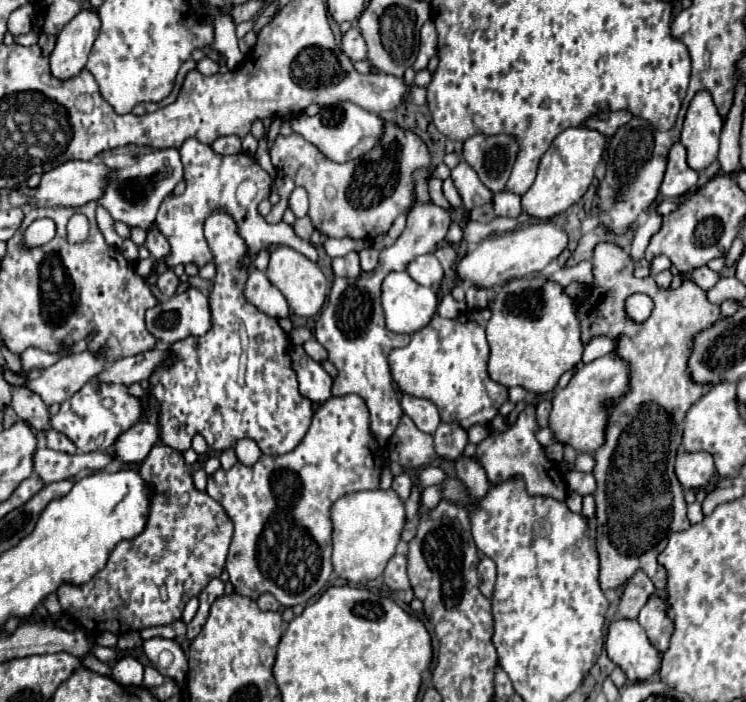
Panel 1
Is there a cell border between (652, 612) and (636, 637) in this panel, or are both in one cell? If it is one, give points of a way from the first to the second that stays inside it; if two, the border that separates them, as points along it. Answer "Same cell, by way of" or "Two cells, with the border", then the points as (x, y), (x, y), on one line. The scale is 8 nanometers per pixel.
Two cells, with the border (637, 619), (638, 622), (642, 625), (642, 628), (644, 628), (644, 630), (646, 631), (646, 634), (648, 635), (650, 642), (662, 654)

